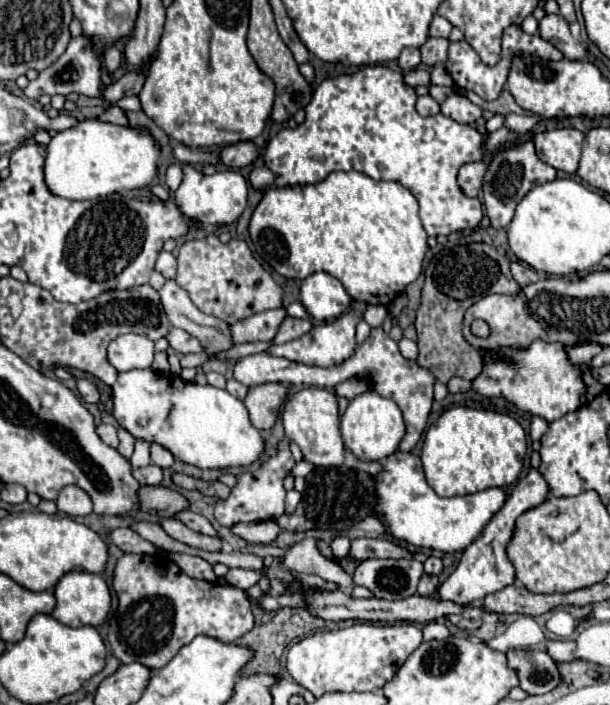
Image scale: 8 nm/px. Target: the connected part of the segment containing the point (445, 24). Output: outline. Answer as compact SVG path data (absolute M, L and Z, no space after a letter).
M434 15L430 23L430 37L448 37L452 31L452 23L440 15Z

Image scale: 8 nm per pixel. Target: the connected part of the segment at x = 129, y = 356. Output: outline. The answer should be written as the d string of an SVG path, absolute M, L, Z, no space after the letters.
M120 335L108 345L108 361L122 371L146 369L154 359L154 343L144 335Z

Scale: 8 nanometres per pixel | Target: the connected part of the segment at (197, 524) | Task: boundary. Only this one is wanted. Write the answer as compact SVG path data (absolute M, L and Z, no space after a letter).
M190 509L180 511L180 513L176 515L176 519L182 521L186 527L198 531L198 533L204 533L204 535L216 535L216 531L214 531L214 527L208 523L208 519L204 519L202 515L198 515L198 513L190 511Z

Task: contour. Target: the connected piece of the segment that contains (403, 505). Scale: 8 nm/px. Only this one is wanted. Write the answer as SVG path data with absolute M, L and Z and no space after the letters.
M394 453L382 461L384 469L376 475L376 495L378 517L388 525L388 531L402 543L454 553L464 551L492 519L492 515L504 505L506 491L502 487L490 487L462 497L438 497L434 489L426 483L420 457L412 453Z

